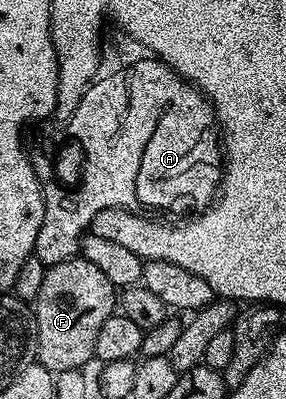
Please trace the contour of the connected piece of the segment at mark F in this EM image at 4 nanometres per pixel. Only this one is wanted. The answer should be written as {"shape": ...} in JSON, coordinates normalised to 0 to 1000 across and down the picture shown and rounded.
{"shape":[[[266,642],[164,669],[157,704],[143,712],[143,732],[122,744],[115,774],[129,802],[133,915],[182,932],[287,927],[304,917],[304,905],[332,897],[339,832],[353,827],[353,812],[367,812],[367,802],[406,784],[409,719],[329,662],[311,662],[311,652]]]}

